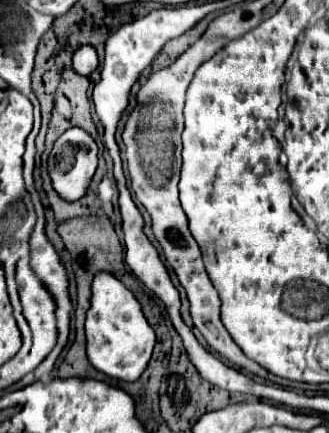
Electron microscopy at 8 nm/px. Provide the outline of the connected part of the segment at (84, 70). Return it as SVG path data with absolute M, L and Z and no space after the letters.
M80 46L76 52L74 52L74 70L82 76L90 76L96 68L98 68L98 54L92 46Z

